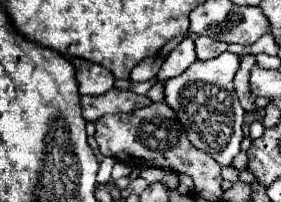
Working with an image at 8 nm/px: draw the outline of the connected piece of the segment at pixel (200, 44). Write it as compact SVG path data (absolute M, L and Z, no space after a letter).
M202 35L195 39L195 51L199 60L211 60L225 50L227 50L227 44L211 40L209 36Z

